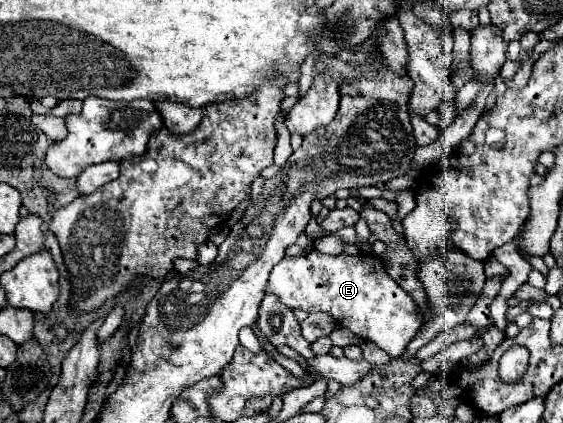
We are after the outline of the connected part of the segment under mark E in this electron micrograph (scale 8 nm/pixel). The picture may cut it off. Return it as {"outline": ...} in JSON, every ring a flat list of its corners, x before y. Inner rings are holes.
{"outline":[[310,250,302,256,284,256,268,278,266,292,280,296,288,308,300,308,306,312,328,312,334,320,358,334,360,338,374,342,392,358,404,354,408,342,422,326,420,310,416,302,406,294,384,270,378,256,328,256,320,250]]}

